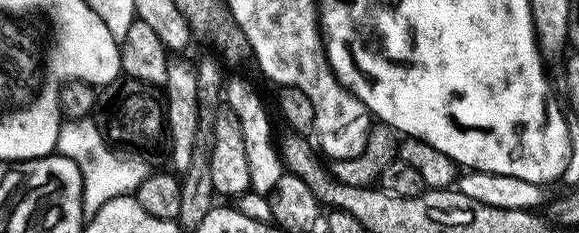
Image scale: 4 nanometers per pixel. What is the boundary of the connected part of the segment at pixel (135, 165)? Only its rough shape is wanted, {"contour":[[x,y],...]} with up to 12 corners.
{"contour":[[61,122],[56,151],[78,165],[82,209],[132,195],[148,160],[114,149],[99,122]]}

